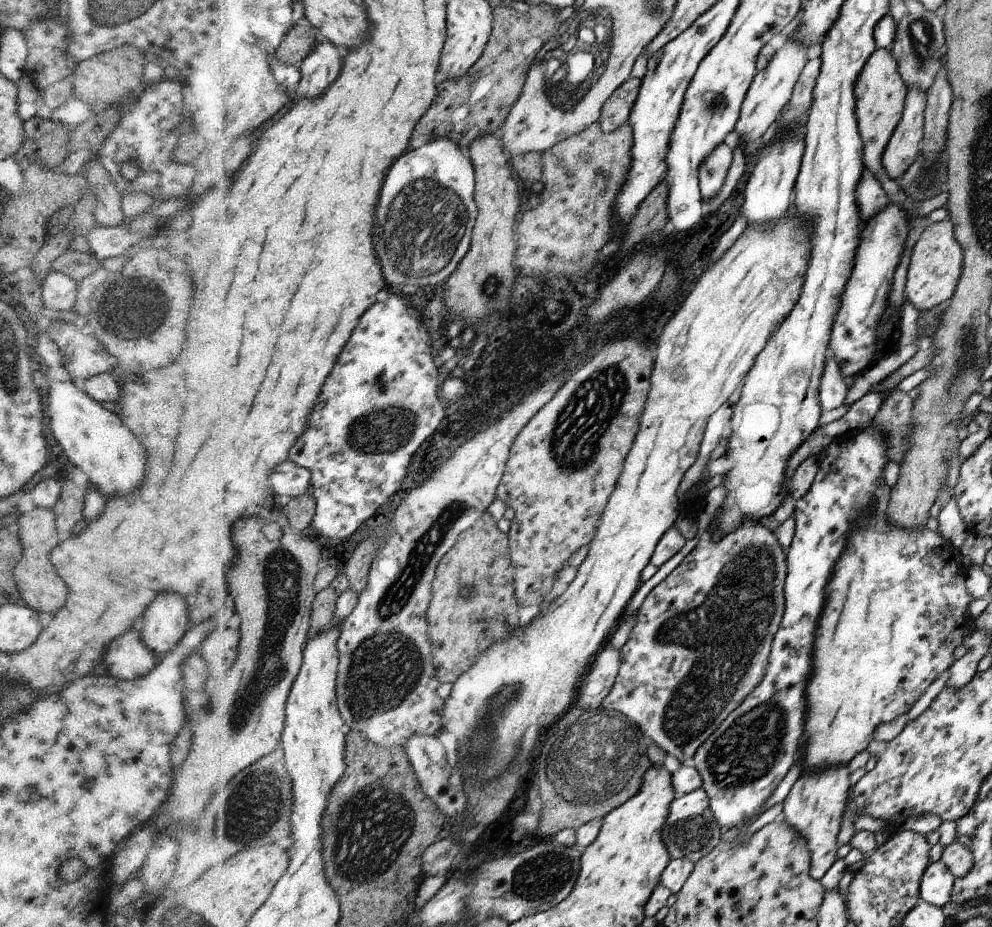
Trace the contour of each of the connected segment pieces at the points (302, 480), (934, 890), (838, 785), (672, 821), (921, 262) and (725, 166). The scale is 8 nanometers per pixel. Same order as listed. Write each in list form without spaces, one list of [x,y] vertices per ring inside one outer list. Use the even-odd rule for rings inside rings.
[[[286,462],[274,476],[276,490],[291,498],[298,498],[312,491],[312,472],[295,462]]]
[[[942,859],[925,870],[919,885],[919,899],[933,906],[945,908],[951,902],[955,877],[947,870]]]
[[[830,766],[828,770],[804,772],[794,783],[788,796],[783,800],[784,811],[781,819],[794,827],[805,838],[811,851],[811,876],[820,880],[834,864],[838,850],[838,830],[846,800],[850,792],[850,770],[846,766]]]
[[[699,788],[686,796],[679,796],[671,805],[670,816],[663,830],[663,842],[667,845],[672,859],[687,858],[696,864],[719,845],[722,840],[722,828],[711,810],[710,799]]]
[[[947,218],[931,224],[920,234],[910,256],[905,295],[920,312],[951,300],[963,275],[963,248],[955,238],[954,224]]]
[[[724,142],[700,168],[703,198],[712,200],[720,192],[732,164],[732,144]]]

